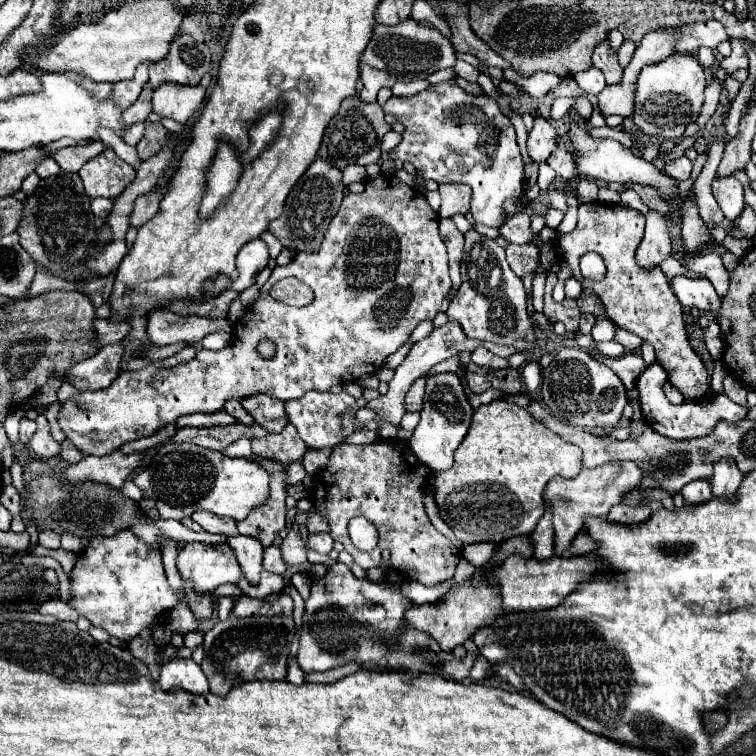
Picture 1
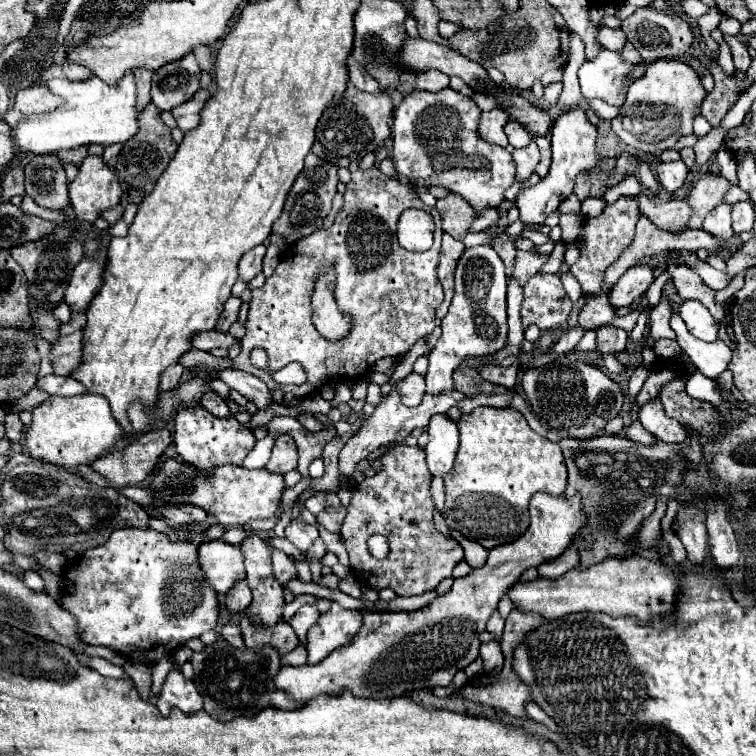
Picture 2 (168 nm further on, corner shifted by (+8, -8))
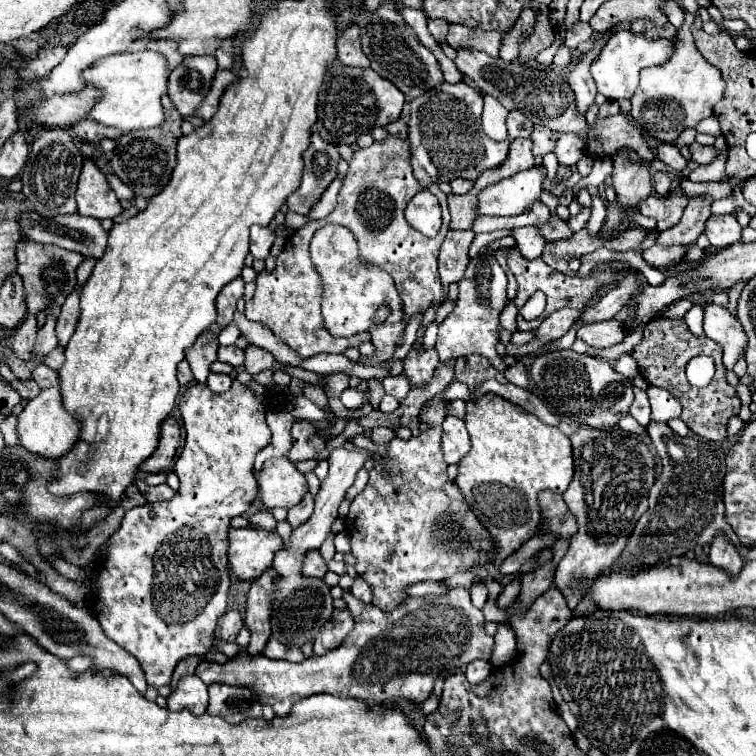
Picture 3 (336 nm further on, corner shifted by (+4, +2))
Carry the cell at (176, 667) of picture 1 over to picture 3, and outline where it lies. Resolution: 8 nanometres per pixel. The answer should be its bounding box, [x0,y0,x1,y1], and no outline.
[168,674,208,716]

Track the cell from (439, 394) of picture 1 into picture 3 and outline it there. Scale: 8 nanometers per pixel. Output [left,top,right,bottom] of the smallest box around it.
[442,416,470,464]

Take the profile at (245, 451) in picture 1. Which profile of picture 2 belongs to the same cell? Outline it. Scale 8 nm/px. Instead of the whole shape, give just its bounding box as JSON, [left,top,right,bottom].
[244,436,274,468]

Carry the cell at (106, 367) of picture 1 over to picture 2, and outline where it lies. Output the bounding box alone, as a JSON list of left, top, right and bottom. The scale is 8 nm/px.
[36,376,84,396]

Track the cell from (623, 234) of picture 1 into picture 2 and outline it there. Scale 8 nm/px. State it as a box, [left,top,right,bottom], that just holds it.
[570,196,640,296]

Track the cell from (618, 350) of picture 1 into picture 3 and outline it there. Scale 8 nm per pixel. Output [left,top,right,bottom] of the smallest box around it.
[614,354,638,378]

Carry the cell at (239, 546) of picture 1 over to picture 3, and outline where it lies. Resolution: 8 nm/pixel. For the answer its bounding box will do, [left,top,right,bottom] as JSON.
[216,610,244,640]

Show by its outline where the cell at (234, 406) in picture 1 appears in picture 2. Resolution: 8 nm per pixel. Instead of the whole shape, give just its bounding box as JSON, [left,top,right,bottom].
[200,390,230,416]

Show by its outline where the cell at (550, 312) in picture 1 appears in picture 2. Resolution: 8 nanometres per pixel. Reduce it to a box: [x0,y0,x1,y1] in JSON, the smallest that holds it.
[520,274,572,330]

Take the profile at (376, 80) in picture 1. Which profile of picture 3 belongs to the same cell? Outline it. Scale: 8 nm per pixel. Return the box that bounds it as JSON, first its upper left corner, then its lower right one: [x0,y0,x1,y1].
[336,24,370,68]

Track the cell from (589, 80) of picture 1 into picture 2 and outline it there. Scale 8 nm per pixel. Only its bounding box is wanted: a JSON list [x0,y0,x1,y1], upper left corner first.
[578,50,634,108]

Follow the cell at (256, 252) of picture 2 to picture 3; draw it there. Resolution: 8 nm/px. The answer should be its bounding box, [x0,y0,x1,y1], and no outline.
[250,226,274,260]

